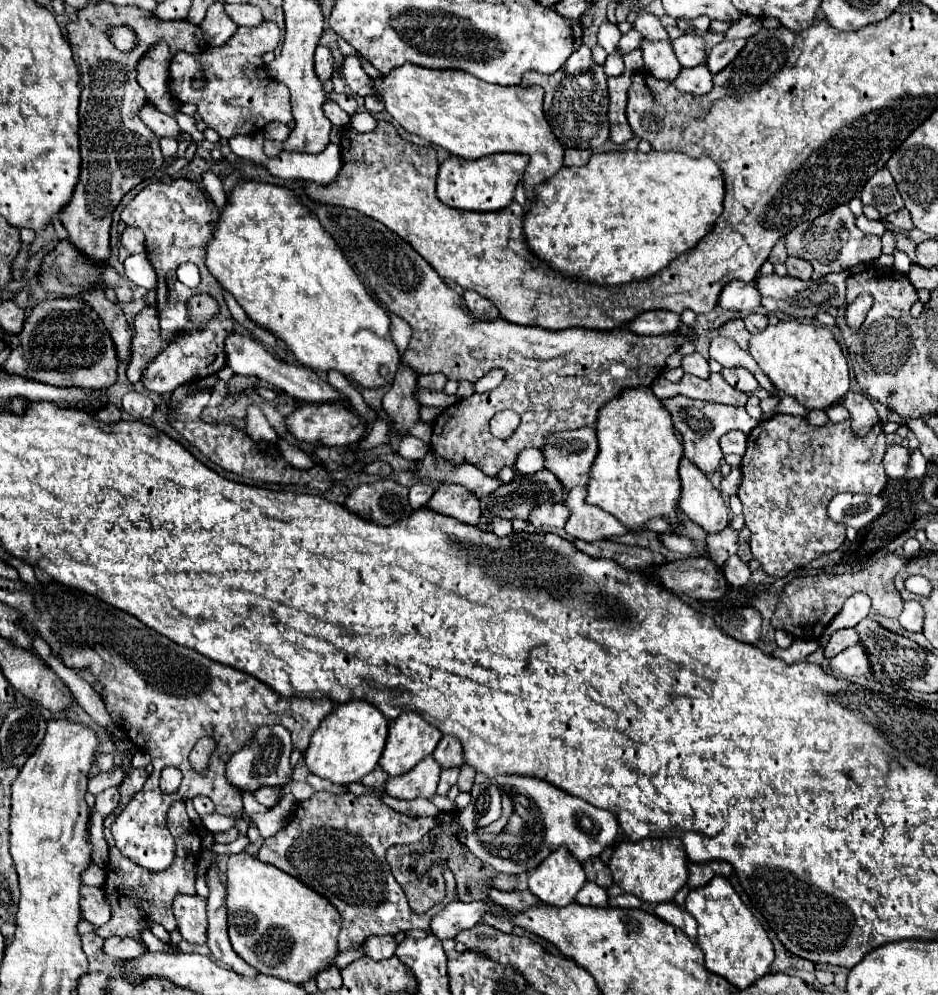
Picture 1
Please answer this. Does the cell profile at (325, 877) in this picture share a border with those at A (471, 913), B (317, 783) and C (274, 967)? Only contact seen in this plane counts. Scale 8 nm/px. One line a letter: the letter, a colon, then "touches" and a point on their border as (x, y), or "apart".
A: touches (438, 912)
B: touches (332, 792)
C: touches (309, 888)

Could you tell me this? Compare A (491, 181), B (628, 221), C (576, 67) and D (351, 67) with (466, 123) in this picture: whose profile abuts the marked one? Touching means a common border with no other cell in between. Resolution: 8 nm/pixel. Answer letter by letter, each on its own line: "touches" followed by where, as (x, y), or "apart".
A: touches (497, 153)
B: touches (543, 181)
C: touches (544, 113)
D: touches (374, 87)

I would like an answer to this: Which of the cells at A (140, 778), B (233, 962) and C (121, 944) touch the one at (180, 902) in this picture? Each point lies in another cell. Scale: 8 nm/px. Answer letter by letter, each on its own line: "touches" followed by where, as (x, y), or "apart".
A: touches (172, 904)
B: touches (206, 922)
C: apart

